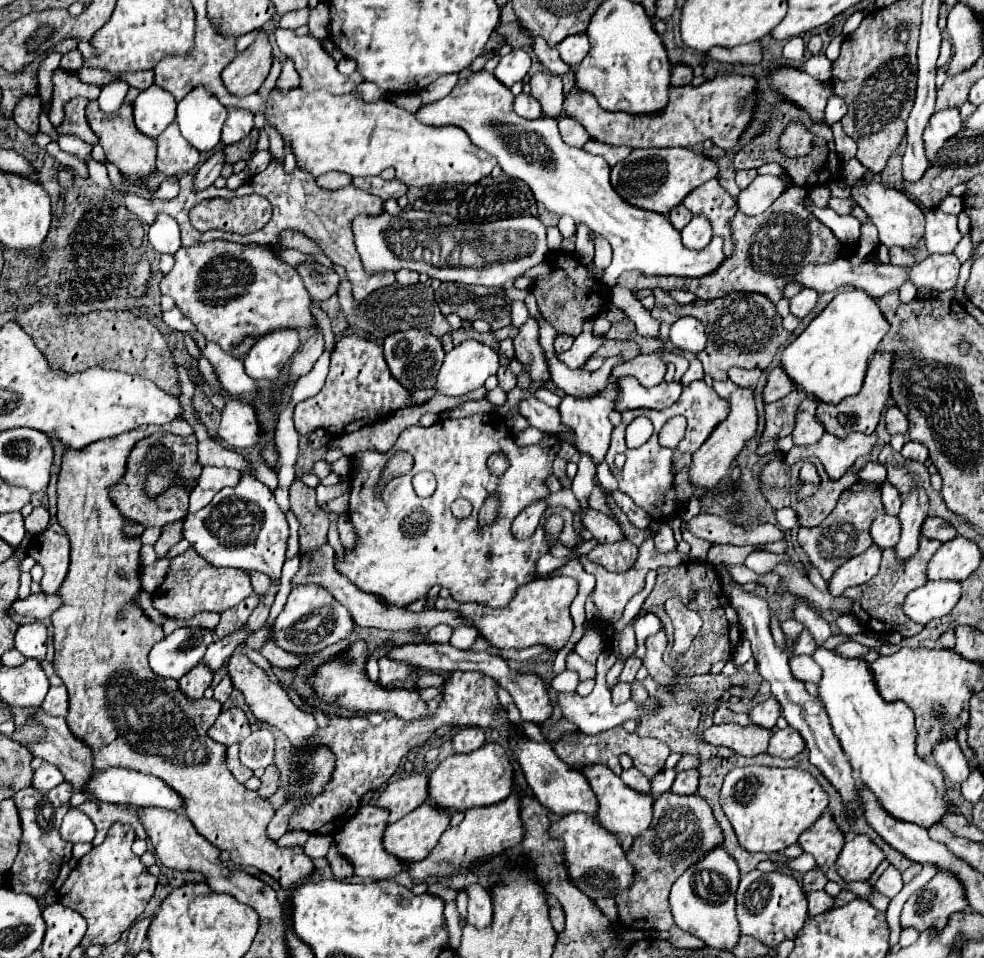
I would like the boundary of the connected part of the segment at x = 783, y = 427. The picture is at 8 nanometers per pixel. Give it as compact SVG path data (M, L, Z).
M795 388L791 394L787 394L785 398L767 404L765 406L765 432L763 432L763 442L769 438L783 438L787 434L793 432L795 426L795 414L799 408L799 402L803 402L803 398L807 396L805 390Z

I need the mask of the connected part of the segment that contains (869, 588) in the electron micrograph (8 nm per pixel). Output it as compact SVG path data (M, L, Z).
M923 536L919 540L919 552L913 558L909 558L909 562L905 562L905 566L897 566L893 548L886 549L883 552L879 572L867 584L861 584L861 586L855 586L855 588L849 588L843 592L843 596L853 598L853 614L859 618L859 622L865 624L867 630L873 630L877 634L901 632L903 636L913 636L923 630L923 626L919 622L913 622L911 618L905 616L903 600L907 598L907 594L911 590L915 590L927 582L927 562L939 550L939 546L941 546L939 540L929 540Z

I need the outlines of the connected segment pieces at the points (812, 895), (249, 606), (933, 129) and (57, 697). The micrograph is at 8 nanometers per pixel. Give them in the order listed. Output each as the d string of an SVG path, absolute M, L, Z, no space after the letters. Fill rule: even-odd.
M824 890L806 892L808 914L815 916L833 908L835 898L830 897Z
M251 594L249 598L245 598L245 600L239 602L237 606L225 610L225 612L221 614L219 626L215 628L215 634L217 634L219 638L225 638L225 636L229 636L231 632L235 632L239 626L243 626L243 624L247 622L247 618L251 616L251 612L253 612L253 608L255 608L257 604L259 604L257 594Z
M945 108L933 114L933 118L929 120L925 134L923 134L923 142L925 142L925 152L929 162L935 162L935 154L937 150L949 140L953 138L957 132L961 130L961 114L959 108Z
M51 686L49 692L47 692L47 696L45 696L45 702L41 704L41 708L49 716L61 716L61 718L65 718L67 716L67 708L69 708L65 686Z

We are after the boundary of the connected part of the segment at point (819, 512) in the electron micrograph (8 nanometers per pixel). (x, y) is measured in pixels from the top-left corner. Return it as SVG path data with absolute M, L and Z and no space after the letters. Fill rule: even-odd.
M849 468L843 478L829 480L827 474L821 474L821 490L807 502L799 502L799 524L801 526L817 526L837 504L837 498L843 490L857 482L857 472Z

